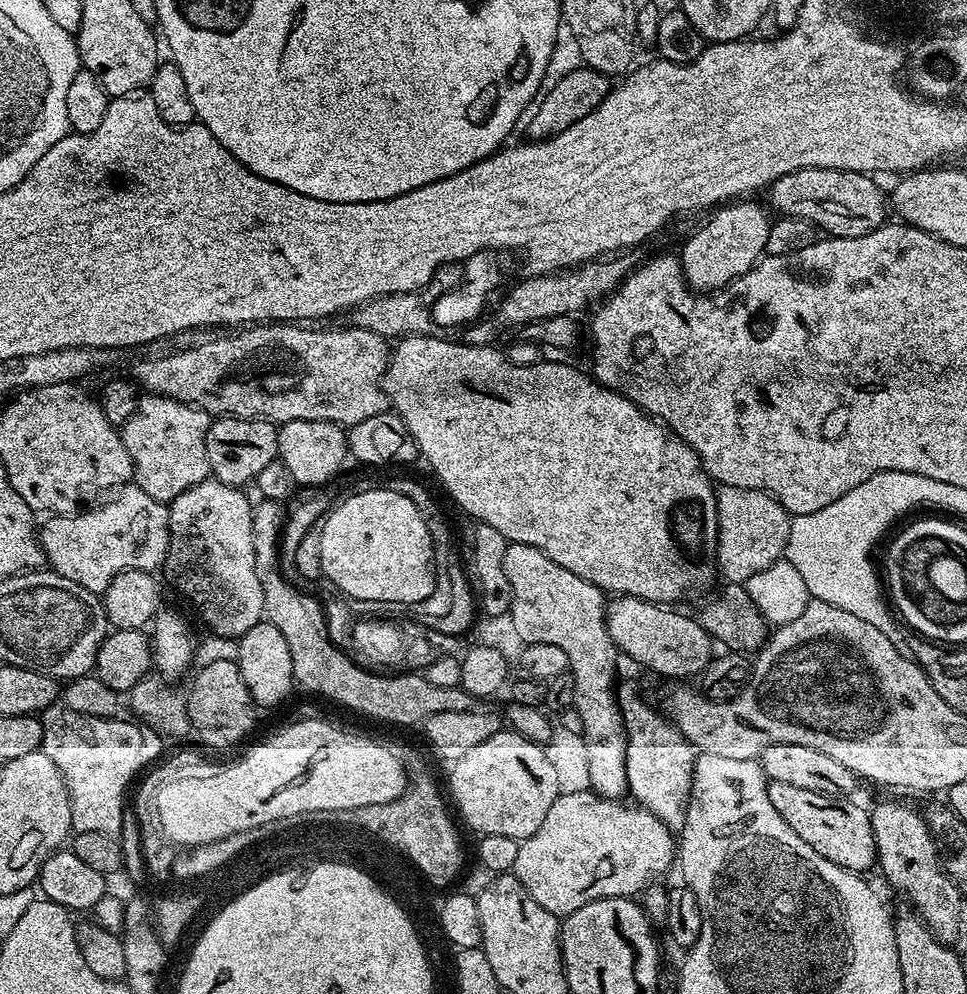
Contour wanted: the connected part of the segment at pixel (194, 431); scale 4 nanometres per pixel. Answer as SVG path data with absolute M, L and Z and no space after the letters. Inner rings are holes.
M141 395L137 409L119 429L122 443L133 459L135 487L146 490L150 498L171 502L198 482L209 479L206 458L206 430L209 413L169 396Z

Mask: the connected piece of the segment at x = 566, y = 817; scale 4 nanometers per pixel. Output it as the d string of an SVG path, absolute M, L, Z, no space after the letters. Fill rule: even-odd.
M591 790L561 792L542 826L520 841L511 875L526 886L526 894L542 910L563 918L582 910L586 902L611 896L632 898L643 893L655 876L662 875L671 864L673 867L678 844L663 819L635 803L624 803Z

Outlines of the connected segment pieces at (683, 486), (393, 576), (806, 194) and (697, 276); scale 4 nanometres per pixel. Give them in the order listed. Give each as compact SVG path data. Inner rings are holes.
M412 335L405 336L395 341L394 347L391 349L388 357L388 369L384 372L384 392L388 395L388 402L391 411L402 418L402 422L406 426L406 430L410 430L410 434L416 443L417 453L432 467L434 475L440 479L442 487L448 491L448 496L465 512L468 516L473 516L473 521L485 524L486 526L494 526L494 530L498 530L498 534L502 534L508 541L514 544L525 544L526 546L534 546L538 550L542 550L546 554L546 558L550 558L554 562L558 562L558 566L566 566L566 570L570 570L574 574L578 574L578 578L582 578L586 582L590 582L594 586L598 586L600 591L605 594L619 594L622 596L637 596L643 600L648 600L651 604L663 604L665 602L676 602L672 600L680 600L683 596L688 596L691 592L704 592L712 584L712 579L718 576L718 568L715 563L708 564L707 556L710 558L717 555L717 536L719 534L719 522L716 521L716 491L714 481L704 467L700 464L700 459L695 450L686 442L682 442L682 438L678 438L659 420L643 412L640 407L634 402L630 402L622 394L618 394L614 390L604 387L598 383L587 371L579 372L576 368L571 368L568 364L515 364L512 360L507 360L502 353L499 352L499 347L489 346L486 344L465 344L452 340L443 340L443 335Z
M391 486L368 488L337 503L318 528L318 543L322 550L322 576L334 582L338 590L353 601L373 600L376 604L417 604L434 590L436 570L432 550L432 535L414 502L398 494Z
M829 168L794 170L790 174L782 174L782 178L768 185L767 203L773 213L781 217L802 218L829 237L858 238L875 228L881 228L890 216L886 192L872 180L875 179L866 172Z
M752 198L728 202L717 207L712 216L678 252L680 265L688 286L697 294L719 292L732 281L746 274L765 255L766 238L770 238L773 217L763 203L755 204Z

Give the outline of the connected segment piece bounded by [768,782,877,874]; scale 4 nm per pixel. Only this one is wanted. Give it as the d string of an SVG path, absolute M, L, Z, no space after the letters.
M787 782L769 783L768 793L770 802L774 802L774 810L782 814L786 826L790 826L790 830L794 830L794 834L798 834L806 846L814 846L822 858L830 858L830 862L861 874L867 873L867 868L877 863L869 809L855 804L855 799L801 790L799 786L790 786Z

